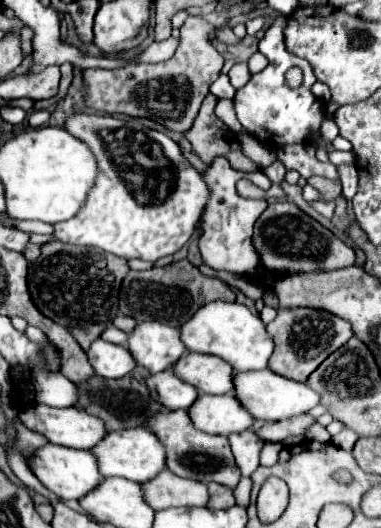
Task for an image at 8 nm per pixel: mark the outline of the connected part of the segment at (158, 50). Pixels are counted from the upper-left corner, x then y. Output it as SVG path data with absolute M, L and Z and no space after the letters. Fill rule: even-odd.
M170 36L168 40L154 42L152 46L148 46L148 48L140 54L140 58L138 58L136 62L162 62L162 60L168 60L168 58L174 54L174 50L178 48L178 40L180 40L180 38Z

